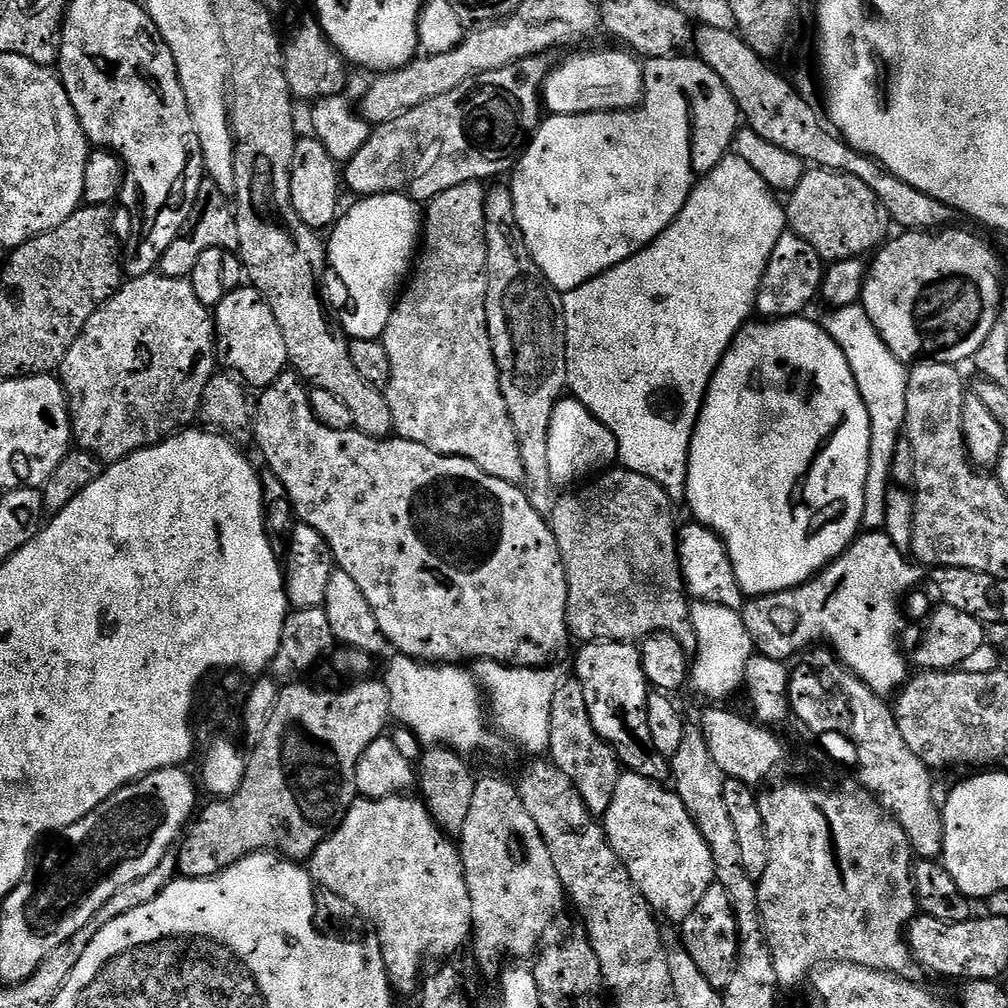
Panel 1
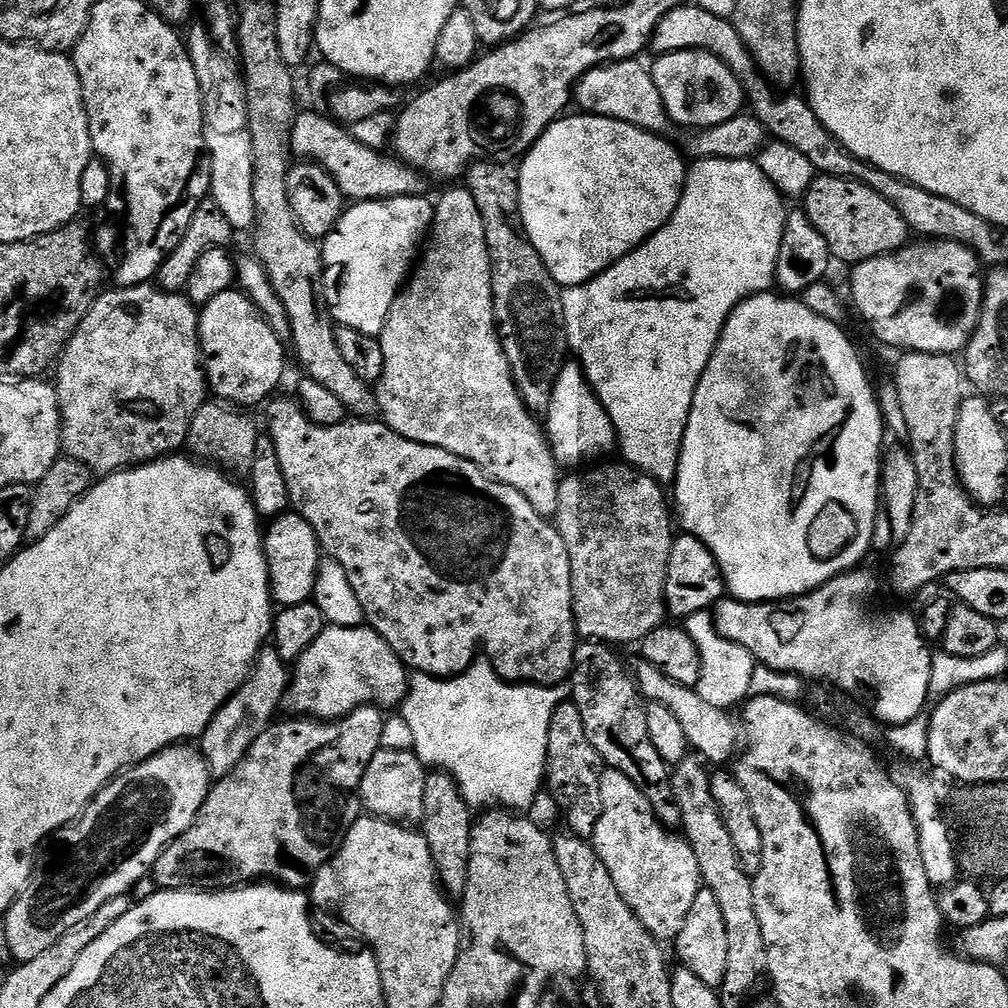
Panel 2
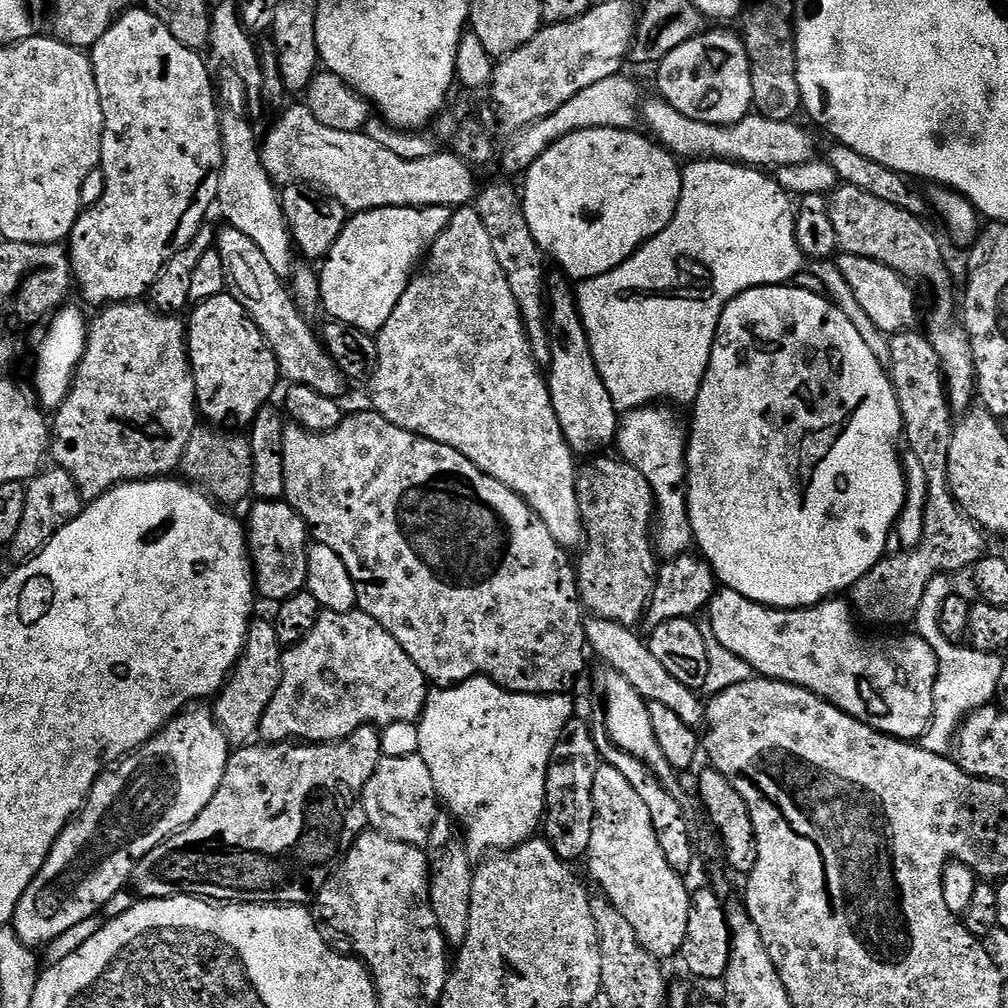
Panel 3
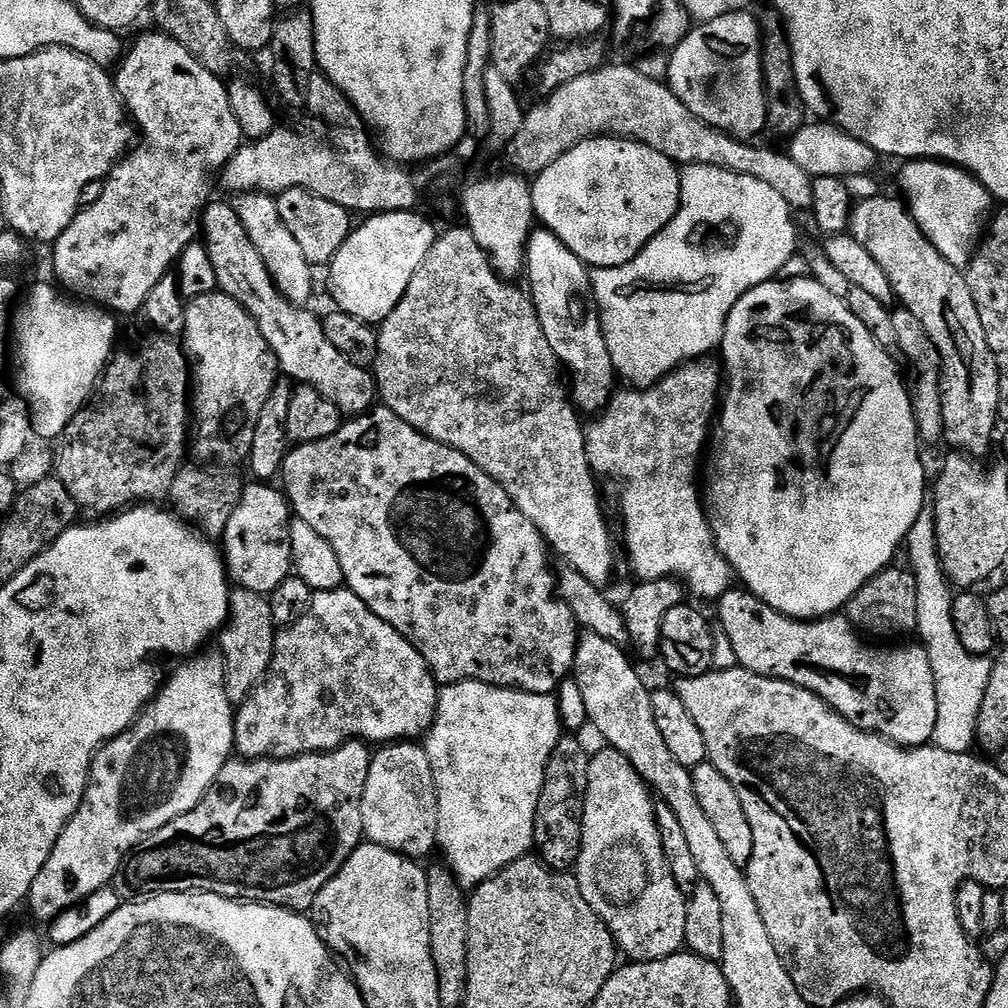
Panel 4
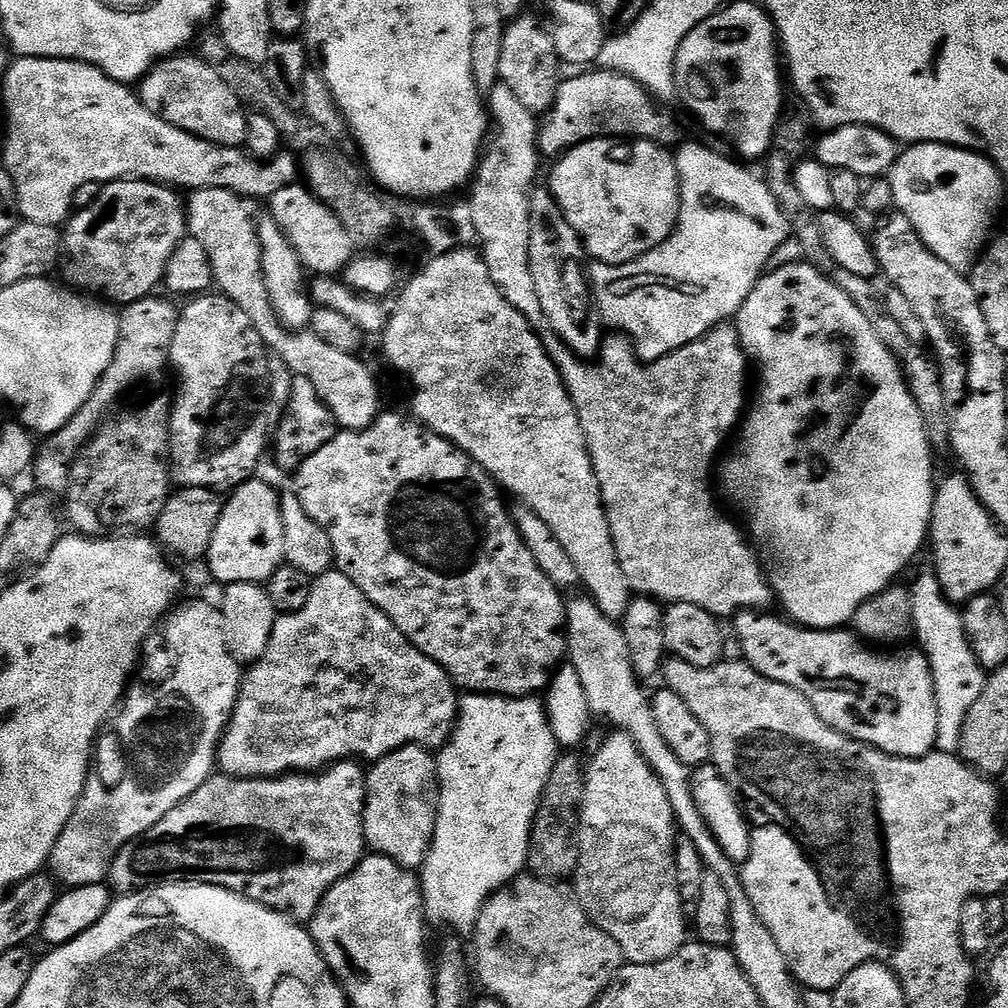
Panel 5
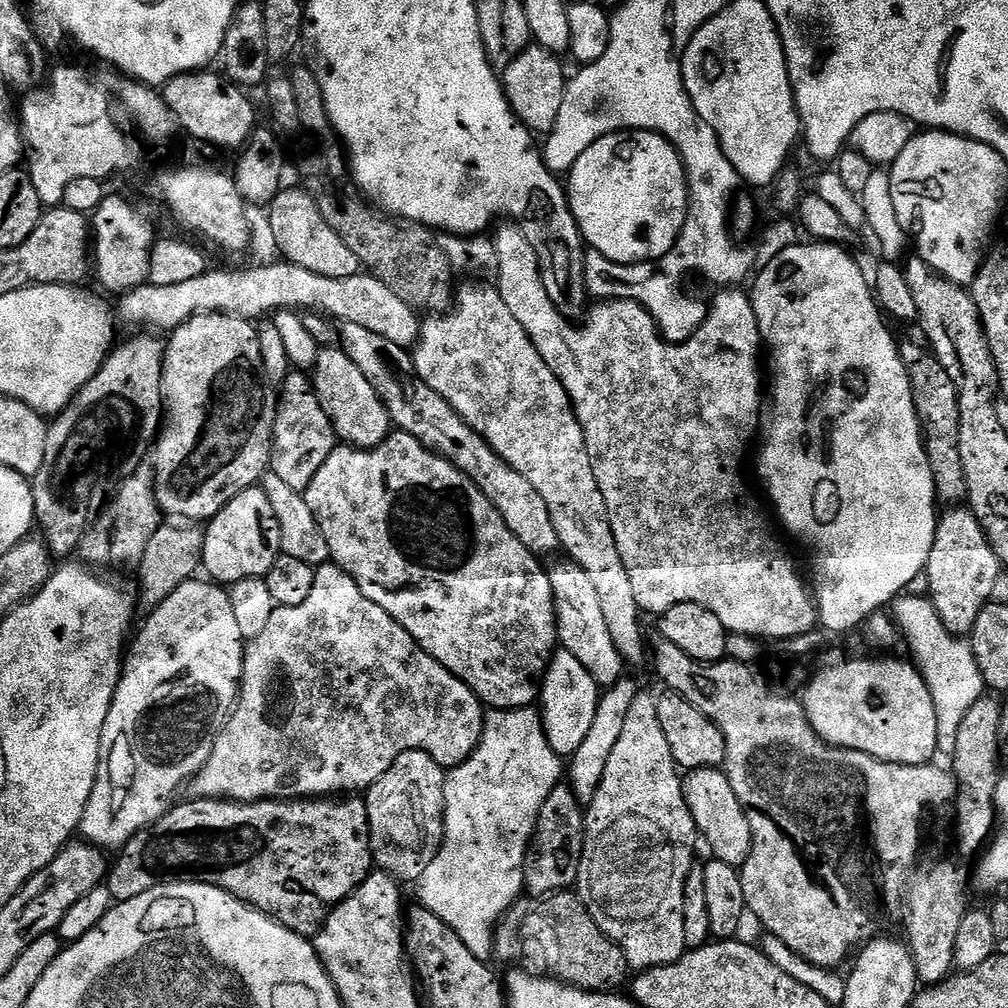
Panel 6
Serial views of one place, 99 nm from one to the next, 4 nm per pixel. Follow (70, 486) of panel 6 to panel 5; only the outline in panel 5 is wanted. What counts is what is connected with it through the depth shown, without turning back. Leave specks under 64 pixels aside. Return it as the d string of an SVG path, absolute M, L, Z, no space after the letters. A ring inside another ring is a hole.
M153 294L138 302L130 302L119 309L118 342L114 350L113 361L94 386L89 400L72 418L56 433L49 435L39 445L36 459L30 469L31 475L36 475L36 484L41 493L67 493L72 467L83 452L88 441L104 427L106 421L117 411L116 403L127 394L131 388L139 386L143 380L156 376L165 367L169 367L174 346L174 330L180 317L177 305L172 305L171 299L159 300L159 295Z

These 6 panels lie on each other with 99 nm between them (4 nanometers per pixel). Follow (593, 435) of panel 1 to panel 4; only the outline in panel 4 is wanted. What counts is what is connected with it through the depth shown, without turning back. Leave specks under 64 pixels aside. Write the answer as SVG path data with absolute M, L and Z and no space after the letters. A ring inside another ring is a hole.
M536 230L528 238L527 276L529 282L532 283L530 295L532 305L535 306L538 318L542 322L542 334L546 334L546 342L550 342L550 350L562 365L563 371L567 375L568 372L572 375L572 388L570 384L571 403L581 413L583 413L582 411L593 412L593 414L603 412L614 395L614 387L612 388L614 373L612 364L609 362L605 338L600 330L600 318L593 304L592 278L588 265L581 262L553 232Z

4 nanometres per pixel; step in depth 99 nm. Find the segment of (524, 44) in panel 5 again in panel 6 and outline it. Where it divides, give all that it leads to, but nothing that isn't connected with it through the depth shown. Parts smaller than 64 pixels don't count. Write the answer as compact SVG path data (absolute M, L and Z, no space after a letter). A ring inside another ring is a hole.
M529 46L523 48L522 51L515 53L511 57L512 61L505 66L504 72L502 68L502 83L504 93L508 99L508 104L512 108L512 112L525 126L528 131L533 134L547 134L554 130L554 122L558 122L558 114L562 110L562 98L564 91L568 85L566 75L564 76L564 68L560 65L561 57L555 52L546 50L539 46Z

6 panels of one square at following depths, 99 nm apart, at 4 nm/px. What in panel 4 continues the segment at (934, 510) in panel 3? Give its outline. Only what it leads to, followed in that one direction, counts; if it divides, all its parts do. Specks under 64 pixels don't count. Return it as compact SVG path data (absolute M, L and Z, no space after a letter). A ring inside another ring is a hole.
M903 306L897 307L897 312L891 313L892 331L896 336L896 344L902 355L908 359L912 367L910 376L910 395L912 397L912 413L916 423L916 432L925 445L941 443L944 440L944 423L942 422L942 394L940 393L940 355L922 322L910 314L910 310ZM891 566L885 568L883 572L879 572L874 578L870 578L870 582L866 582L866 586L862 586L862 590L858 590L858 594L854 594L854 598L850 598L846 609L848 622L857 633L863 634L865 637L877 636L880 639L877 641L880 642L900 642L908 638L903 638L903 636L913 635L916 632L917 614L918 590L916 589L916 577L912 575L911 571L904 571Z

